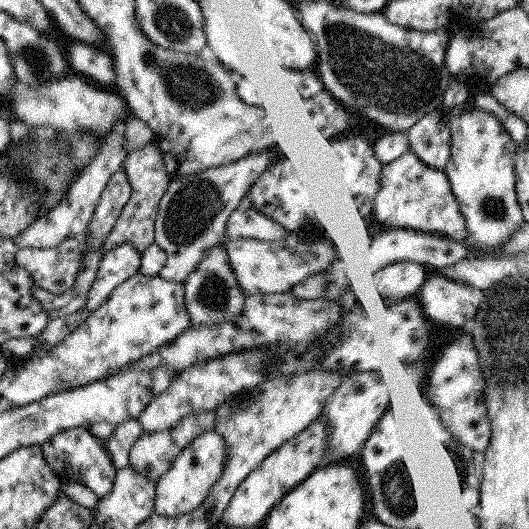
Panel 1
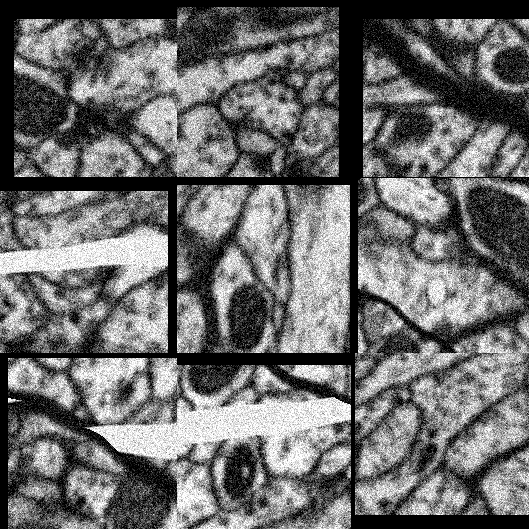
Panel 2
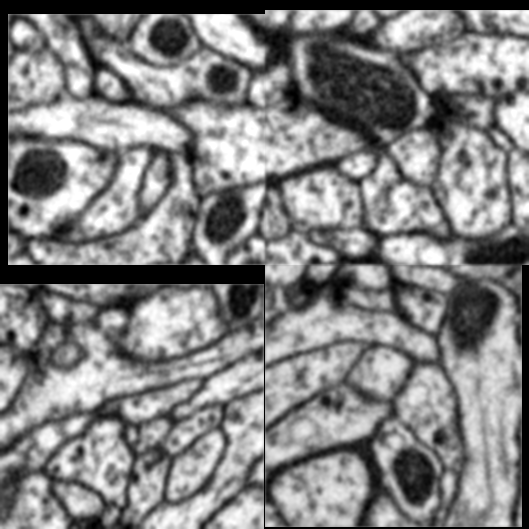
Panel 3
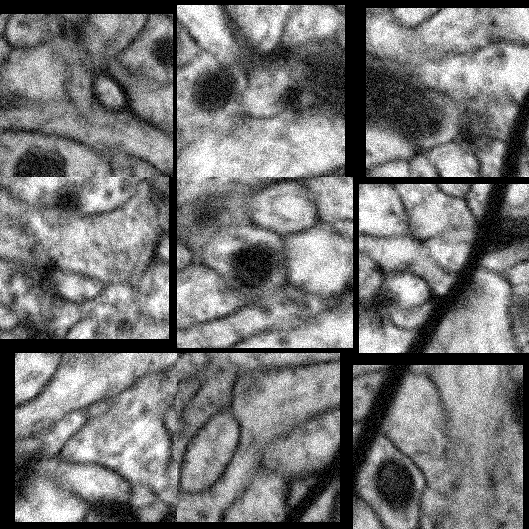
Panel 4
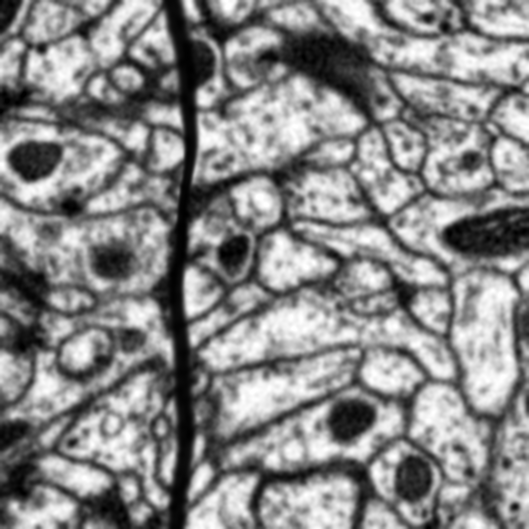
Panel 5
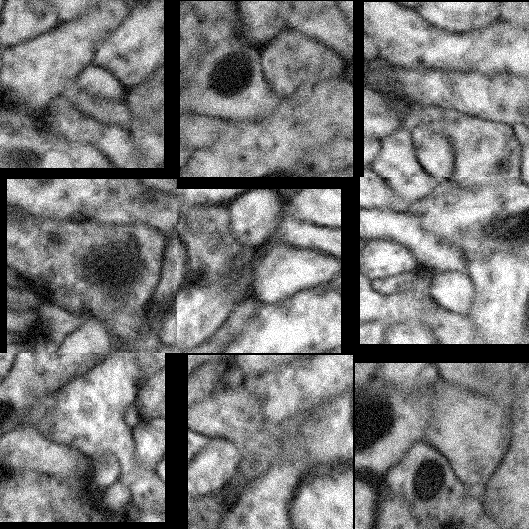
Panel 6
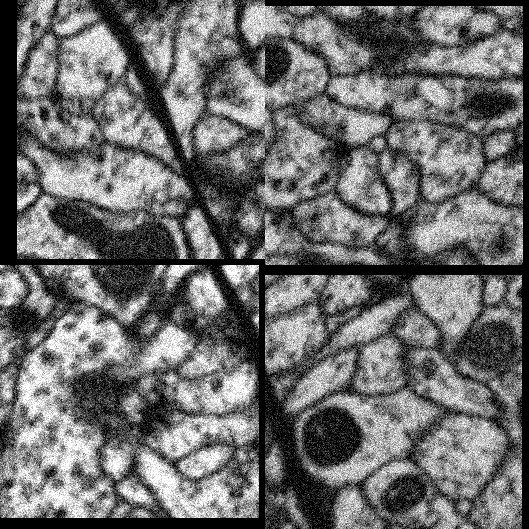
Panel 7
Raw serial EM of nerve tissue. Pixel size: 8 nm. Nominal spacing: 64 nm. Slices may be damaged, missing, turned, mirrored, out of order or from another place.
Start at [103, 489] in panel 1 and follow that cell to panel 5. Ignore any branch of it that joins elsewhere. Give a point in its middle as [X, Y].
[139, 400]

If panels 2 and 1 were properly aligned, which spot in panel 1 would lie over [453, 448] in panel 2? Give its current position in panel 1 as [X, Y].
[241, 490]

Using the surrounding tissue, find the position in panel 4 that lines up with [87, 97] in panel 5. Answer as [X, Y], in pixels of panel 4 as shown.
[76, 109]

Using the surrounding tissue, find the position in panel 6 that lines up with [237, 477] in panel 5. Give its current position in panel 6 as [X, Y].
[275, 481]

